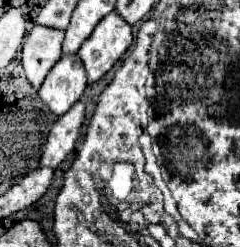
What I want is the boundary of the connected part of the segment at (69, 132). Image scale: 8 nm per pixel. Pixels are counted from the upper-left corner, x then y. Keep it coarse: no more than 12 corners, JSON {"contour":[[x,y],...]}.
{"contour":[[83,102],[57,118],[39,166],[55,170],[73,150],[85,118]]}

